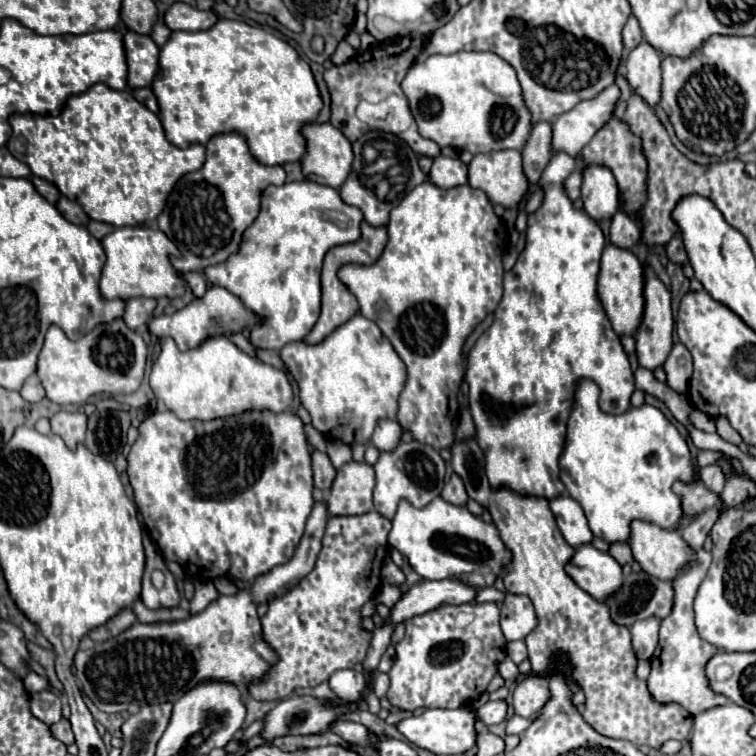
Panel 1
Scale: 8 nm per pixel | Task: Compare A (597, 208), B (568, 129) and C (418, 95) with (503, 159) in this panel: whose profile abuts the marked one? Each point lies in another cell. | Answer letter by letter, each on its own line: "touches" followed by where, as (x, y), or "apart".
A: apart
B: apart
C: touches (497, 150)

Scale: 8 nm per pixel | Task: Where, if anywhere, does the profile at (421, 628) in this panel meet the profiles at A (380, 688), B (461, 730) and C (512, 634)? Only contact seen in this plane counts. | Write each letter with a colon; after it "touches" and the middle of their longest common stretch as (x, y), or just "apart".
A: touches (389, 684)
B: touches (446, 708)
C: touches (500, 626)

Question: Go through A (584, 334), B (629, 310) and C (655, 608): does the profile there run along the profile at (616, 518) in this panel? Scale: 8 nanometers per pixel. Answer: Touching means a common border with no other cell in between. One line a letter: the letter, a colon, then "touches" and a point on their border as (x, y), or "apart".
A: touches (567, 424)
B: apart
C: apart

